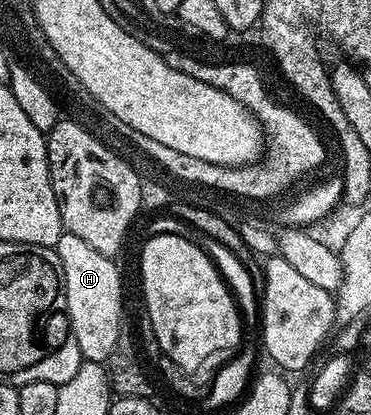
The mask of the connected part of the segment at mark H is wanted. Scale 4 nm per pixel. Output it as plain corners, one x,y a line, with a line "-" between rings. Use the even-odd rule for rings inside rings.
64,231
53,246
61,259
63,268
63,290
67,300
67,314
71,320
71,334
81,347
84,361
105,363
117,347
121,332
119,324
123,321
123,281
119,278
119,269
112,258
101,251
89,247
85,239

